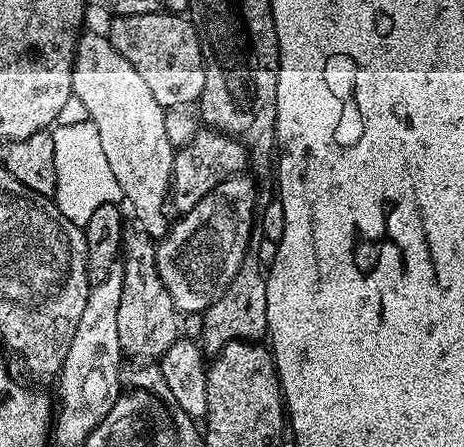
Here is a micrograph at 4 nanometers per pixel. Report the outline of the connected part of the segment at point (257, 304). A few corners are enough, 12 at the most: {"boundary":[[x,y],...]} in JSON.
{"boundary":[[261,232],[251,233],[240,271],[201,314],[198,341],[213,357],[267,327]]}

